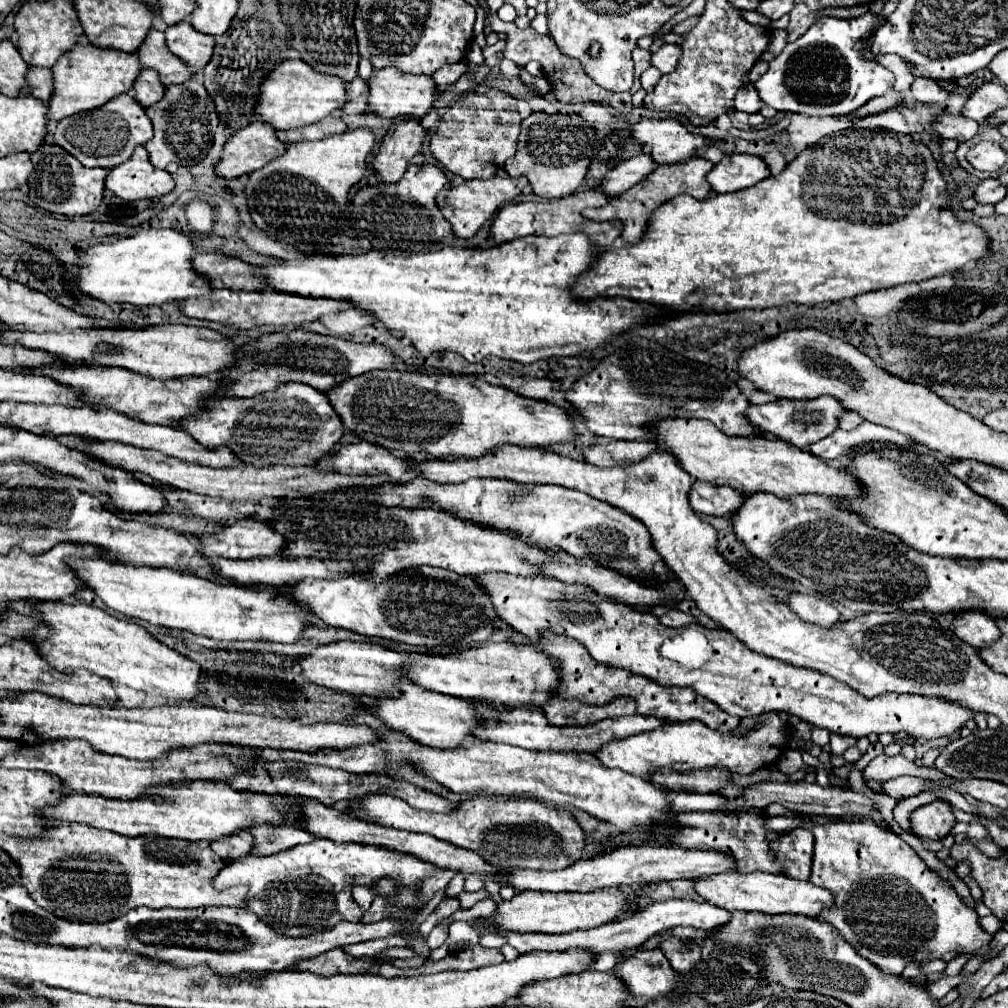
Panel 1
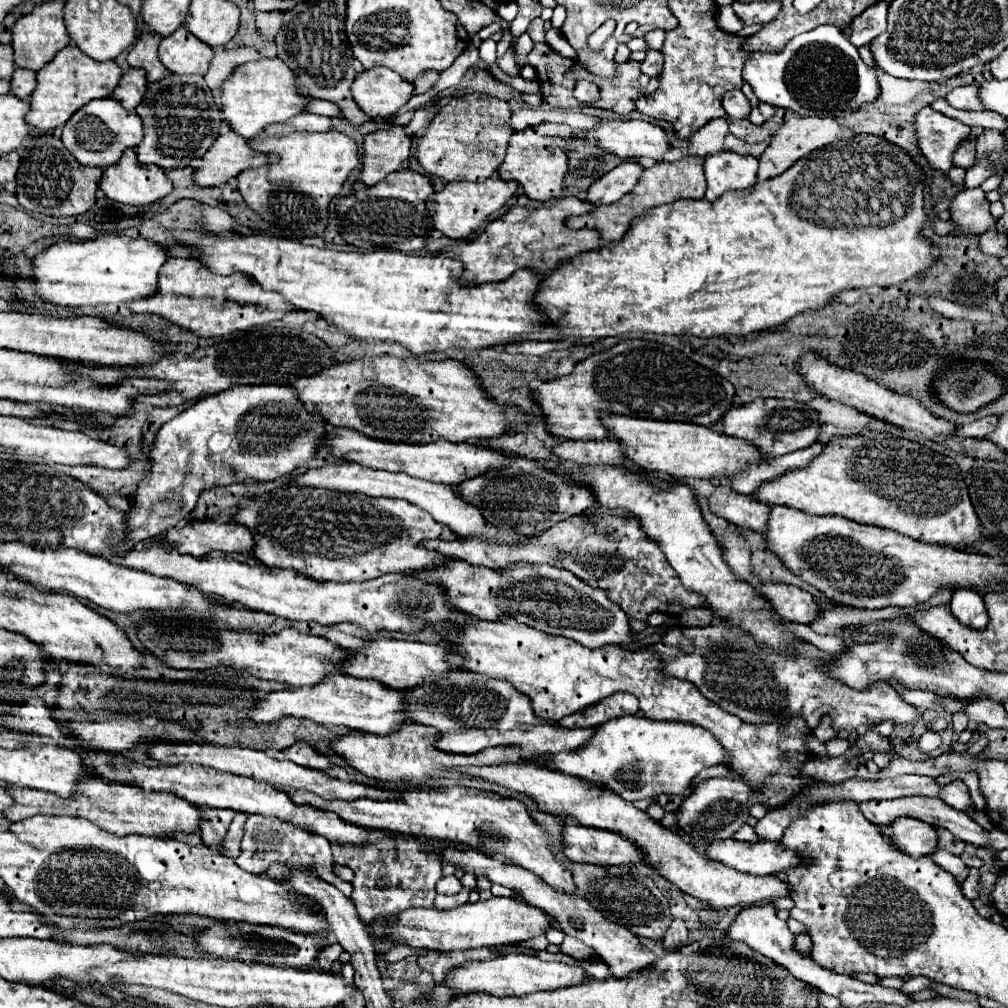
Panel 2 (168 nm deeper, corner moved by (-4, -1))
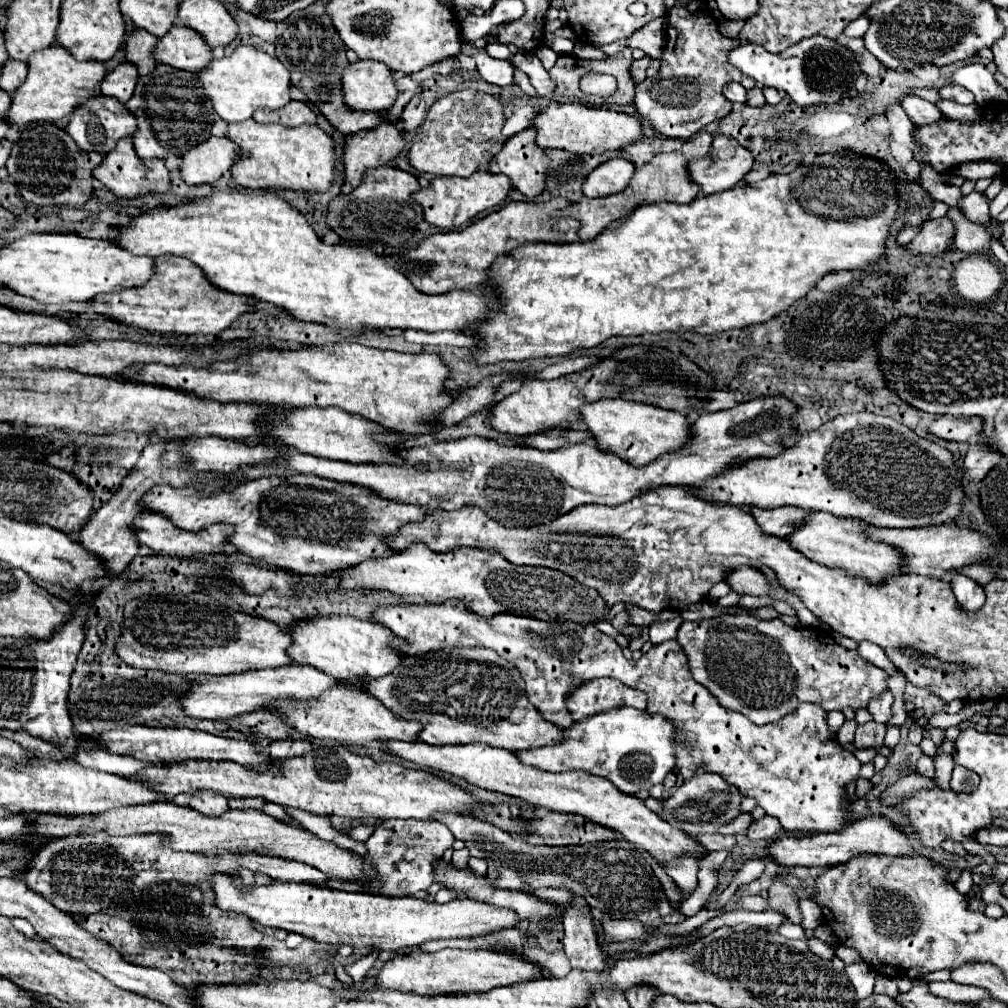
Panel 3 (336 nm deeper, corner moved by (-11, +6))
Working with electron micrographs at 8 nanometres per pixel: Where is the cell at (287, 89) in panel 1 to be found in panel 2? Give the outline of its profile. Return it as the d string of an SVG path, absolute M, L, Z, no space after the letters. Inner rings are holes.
M258 59L236 67L232 75L222 83L222 105L224 119L232 125L232 131L238 135L252 139L260 135L268 125L284 123L298 113L304 113L312 97L306 97L298 89L298 79L294 79L294 71L282 59Z

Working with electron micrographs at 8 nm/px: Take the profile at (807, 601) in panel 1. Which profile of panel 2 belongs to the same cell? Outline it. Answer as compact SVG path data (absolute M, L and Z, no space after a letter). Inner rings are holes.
M762 581L758 583L758 591L772 603L772 607L786 619L794 623L812 623L820 617L818 605L814 605L814 597L796 587L796 585L786 585L786 583L772 583L772 581Z

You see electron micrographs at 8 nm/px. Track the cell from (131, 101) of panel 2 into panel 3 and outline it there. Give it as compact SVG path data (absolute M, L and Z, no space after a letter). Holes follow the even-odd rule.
M129 62L115 66L101 82L99 90L103 96L115 96L119 102L127 102L133 96L137 84L137 68Z

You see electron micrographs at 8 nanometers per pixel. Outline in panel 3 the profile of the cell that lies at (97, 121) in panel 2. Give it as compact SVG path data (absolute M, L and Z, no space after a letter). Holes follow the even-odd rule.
M95 96L95 98L89 98L85 104L81 104L69 124L67 124L67 132L69 136L77 142L77 146L85 152L99 152L101 156L105 156L109 150L113 150L115 142L121 140L121 138L129 138L133 132L135 132L135 126L137 126L137 118L117 100L117 98L111 98L111 96Z

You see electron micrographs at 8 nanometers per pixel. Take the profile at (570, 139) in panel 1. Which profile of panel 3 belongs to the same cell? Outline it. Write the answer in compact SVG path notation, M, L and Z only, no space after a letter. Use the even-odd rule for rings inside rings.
M527 128L505 140L501 152L489 162L487 172L507 176L515 190L533 198L545 186L547 166L545 150L535 144L535 130Z

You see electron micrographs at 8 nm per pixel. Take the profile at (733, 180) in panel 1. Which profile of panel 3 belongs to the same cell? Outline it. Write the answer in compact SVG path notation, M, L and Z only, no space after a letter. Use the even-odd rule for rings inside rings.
M715 136L709 154L691 162L689 178L703 194L715 194L737 186L751 168L753 156L749 150L733 138Z

